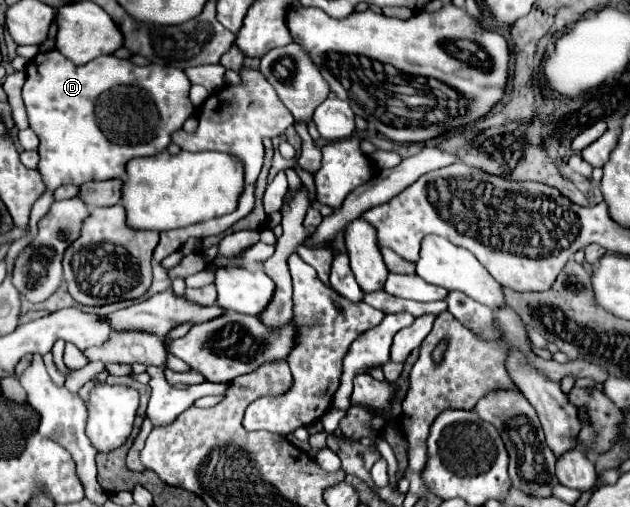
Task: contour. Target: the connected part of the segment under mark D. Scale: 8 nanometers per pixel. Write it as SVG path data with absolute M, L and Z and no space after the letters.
M49 50L39 52L27 64L25 74L27 80L23 86L23 102L29 116L29 126L39 136L41 160L37 170L41 172L47 190L55 190L63 184L81 186L91 180L123 178L125 164L131 158L155 156L163 152L171 144L171 134L179 130L195 110L189 100L189 78L181 68L169 68L165 64L137 66L131 60L121 60L117 56L99 56L83 66L77 66L61 52Z

